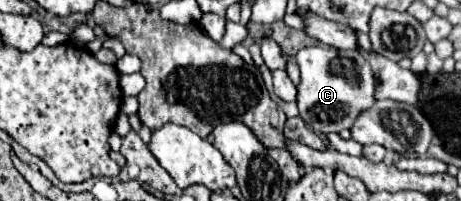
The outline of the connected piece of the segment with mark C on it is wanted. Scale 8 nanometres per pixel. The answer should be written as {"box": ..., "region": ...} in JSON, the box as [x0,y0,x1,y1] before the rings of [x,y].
{"box":[295,47,375,133],"region":[[[303,47],[297,51],[295,61],[301,71],[301,81],[297,85],[297,109],[299,117],[315,131],[315,133],[339,133],[341,129],[351,129],[359,111],[371,107],[375,93],[375,77],[371,75],[369,63],[357,51],[335,51],[335,47]]]}

